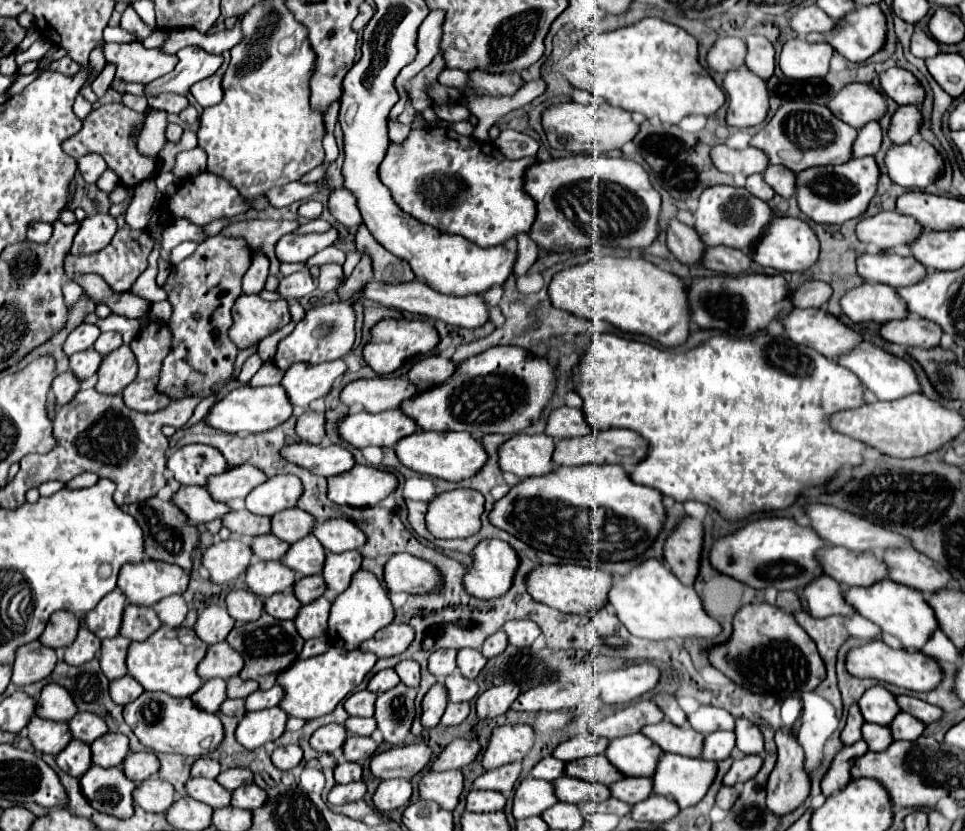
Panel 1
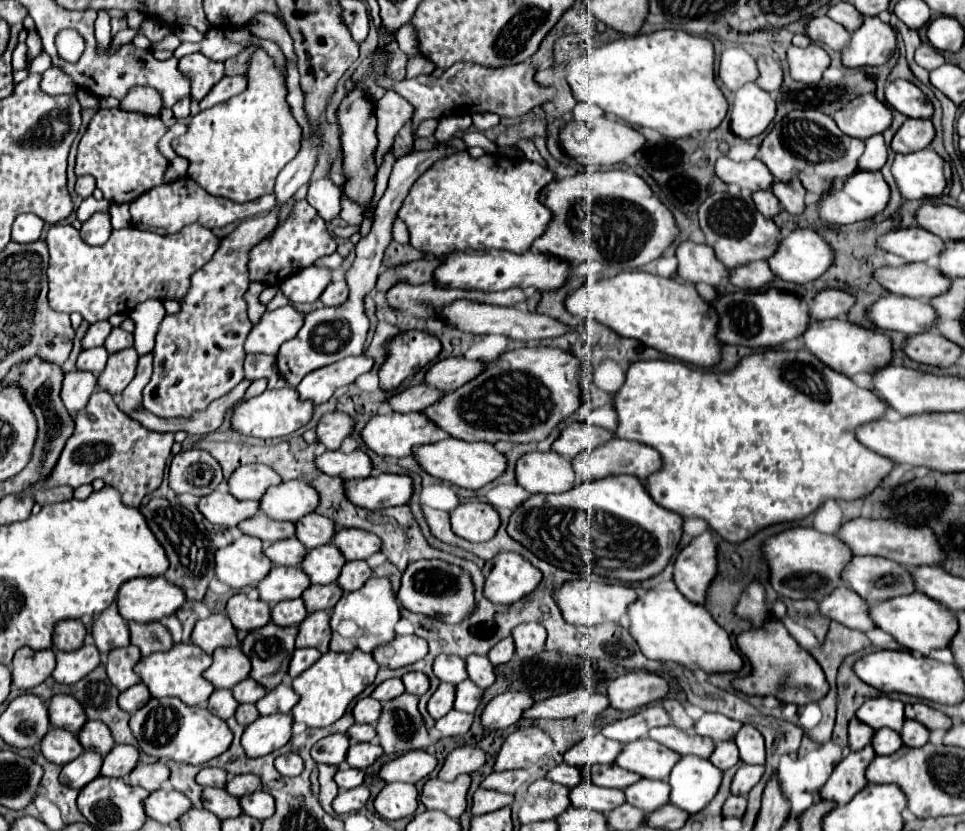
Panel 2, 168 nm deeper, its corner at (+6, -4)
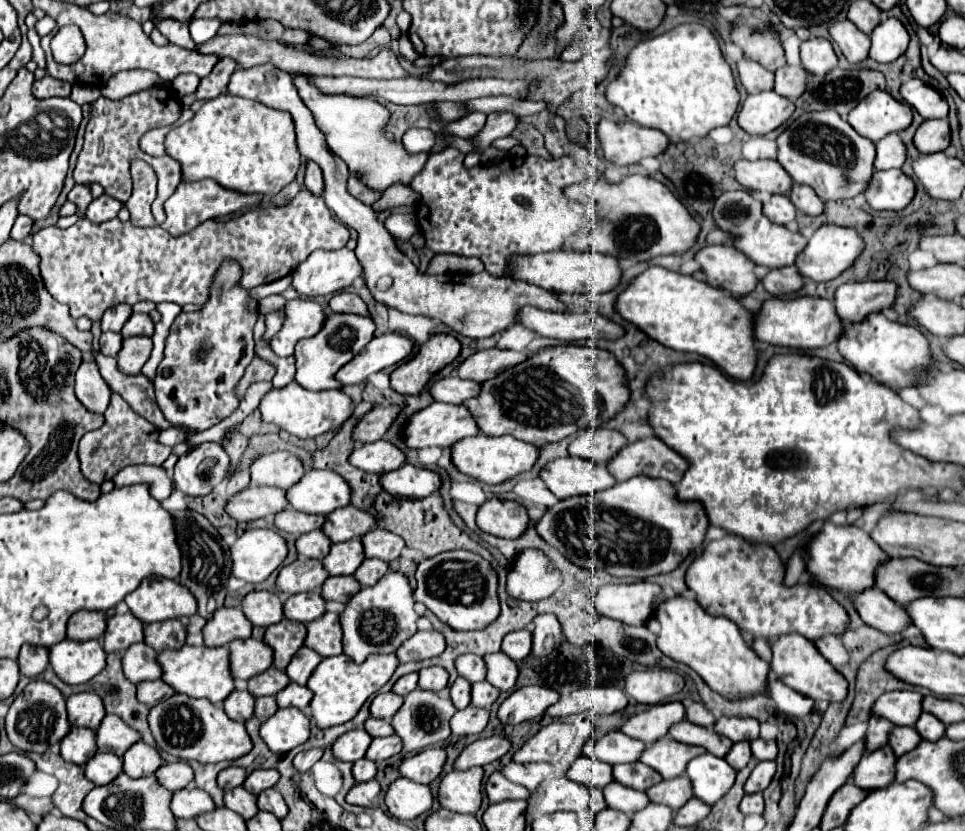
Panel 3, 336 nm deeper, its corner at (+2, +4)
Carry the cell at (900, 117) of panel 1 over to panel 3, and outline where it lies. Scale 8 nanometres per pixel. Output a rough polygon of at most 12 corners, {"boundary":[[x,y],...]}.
{"boundary":[[925,120],[913,144],[921,154],[949,146],[949,122]]}

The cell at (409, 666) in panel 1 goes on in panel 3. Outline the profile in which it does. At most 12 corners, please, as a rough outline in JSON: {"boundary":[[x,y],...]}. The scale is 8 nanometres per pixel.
{"boundary":[[429,666],[419,672],[419,688],[443,690],[449,674]]}

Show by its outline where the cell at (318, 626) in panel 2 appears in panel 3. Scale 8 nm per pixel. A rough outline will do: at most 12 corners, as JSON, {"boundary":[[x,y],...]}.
{"boundary":[[339,614],[307,624],[305,646],[323,658],[341,654]]}

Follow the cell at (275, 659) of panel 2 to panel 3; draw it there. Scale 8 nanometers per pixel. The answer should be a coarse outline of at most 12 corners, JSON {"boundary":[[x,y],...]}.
{"boundary":[[283,618],[267,628],[263,642],[273,648],[273,666],[287,668],[303,646],[305,624]]}

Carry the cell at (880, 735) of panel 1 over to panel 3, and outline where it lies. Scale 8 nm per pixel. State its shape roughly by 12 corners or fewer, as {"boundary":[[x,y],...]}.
{"boundary":[[893,726],[889,746],[895,756],[911,752],[921,736],[911,726]]}

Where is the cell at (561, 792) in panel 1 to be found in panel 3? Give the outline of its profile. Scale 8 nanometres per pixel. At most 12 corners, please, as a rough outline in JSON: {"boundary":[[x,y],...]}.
{"boundary":[[619,782],[603,788],[607,806],[633,814],[649,804],[641,790]]}

